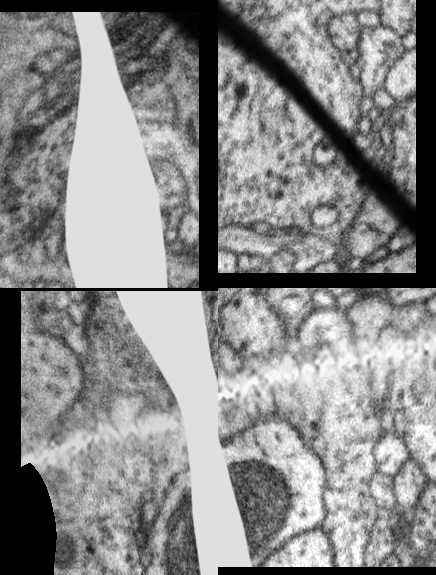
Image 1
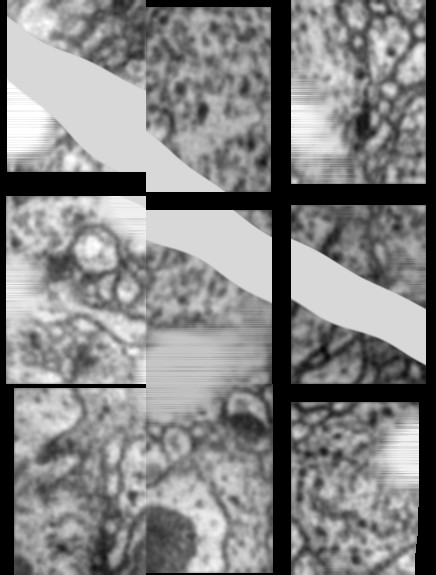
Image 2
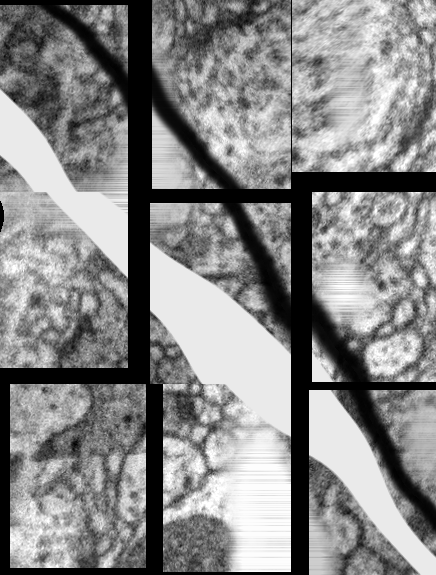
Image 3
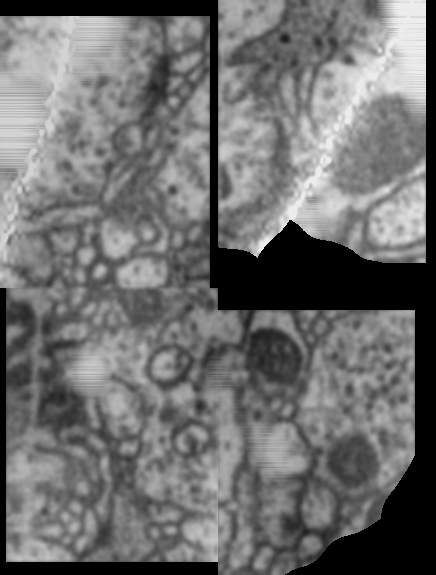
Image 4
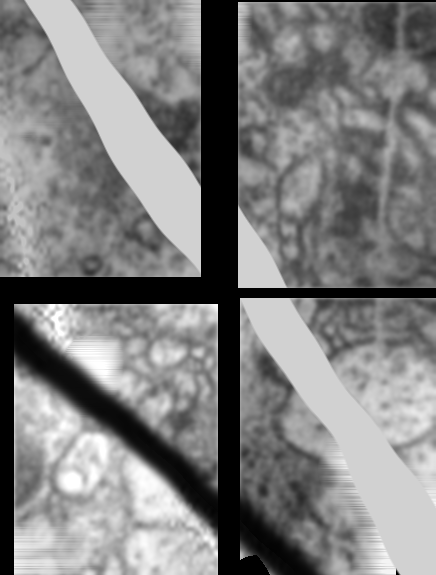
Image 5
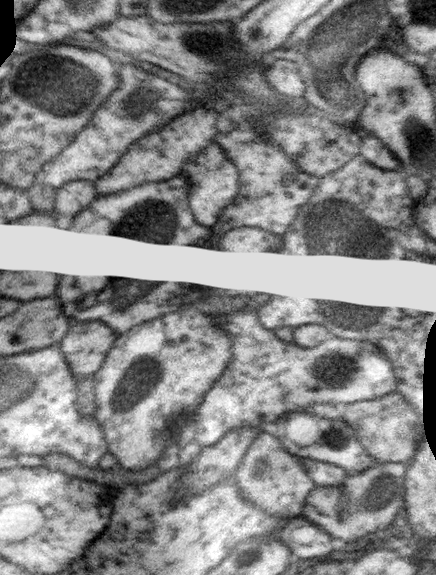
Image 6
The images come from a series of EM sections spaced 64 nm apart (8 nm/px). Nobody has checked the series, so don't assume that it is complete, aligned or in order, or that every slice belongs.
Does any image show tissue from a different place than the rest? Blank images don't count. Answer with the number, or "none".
6

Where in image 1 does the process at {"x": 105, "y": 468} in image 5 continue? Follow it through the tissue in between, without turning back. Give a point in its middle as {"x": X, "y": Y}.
{"x": 392, "y": 452}

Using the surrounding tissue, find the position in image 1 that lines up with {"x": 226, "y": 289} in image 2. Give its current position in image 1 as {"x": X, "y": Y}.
{"x": 295, "y": 192}

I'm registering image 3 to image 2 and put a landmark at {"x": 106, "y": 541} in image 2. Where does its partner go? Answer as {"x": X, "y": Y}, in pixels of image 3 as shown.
{"x": 98, "y": 543}

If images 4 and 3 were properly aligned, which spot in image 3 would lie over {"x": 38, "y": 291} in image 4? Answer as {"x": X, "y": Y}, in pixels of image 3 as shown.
{"x": 70, "y": 64}

